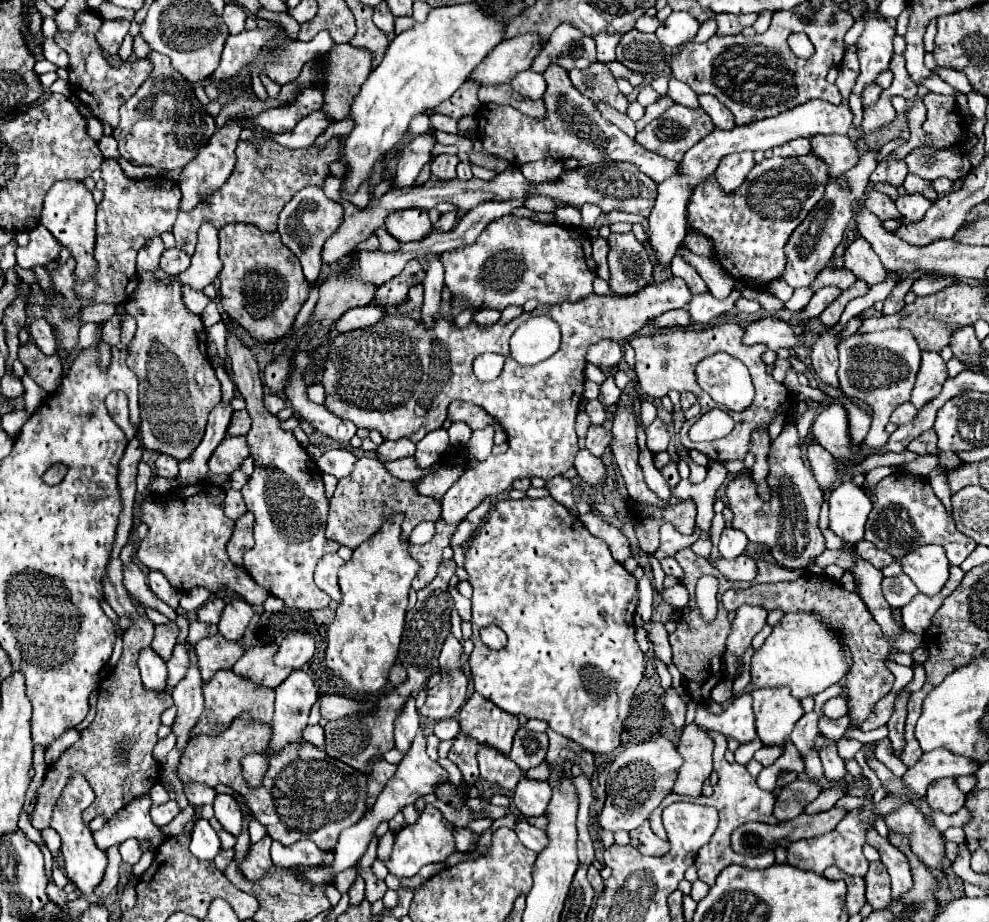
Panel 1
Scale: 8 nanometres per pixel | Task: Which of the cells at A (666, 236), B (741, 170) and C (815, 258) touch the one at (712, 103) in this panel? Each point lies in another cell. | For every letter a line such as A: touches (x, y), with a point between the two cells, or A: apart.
A: touches (724, 129)
B: apart
C: apart

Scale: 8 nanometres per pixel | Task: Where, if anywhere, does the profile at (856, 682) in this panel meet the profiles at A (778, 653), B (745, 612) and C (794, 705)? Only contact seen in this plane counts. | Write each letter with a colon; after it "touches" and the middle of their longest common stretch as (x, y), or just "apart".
A: touches (833, 627)
B: touches (753, 605)
C: apart

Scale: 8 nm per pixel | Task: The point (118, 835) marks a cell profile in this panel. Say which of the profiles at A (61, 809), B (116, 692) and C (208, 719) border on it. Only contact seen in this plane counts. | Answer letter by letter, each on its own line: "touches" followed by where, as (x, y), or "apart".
A: touches (95, 844)
B: touches (128, 803)
C: apart

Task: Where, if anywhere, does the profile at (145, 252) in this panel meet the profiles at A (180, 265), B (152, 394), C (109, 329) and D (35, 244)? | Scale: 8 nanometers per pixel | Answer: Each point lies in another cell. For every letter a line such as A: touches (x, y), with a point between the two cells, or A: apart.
A: touches (159, 258)
B: touches (145, 270)
C: apart
D: apart

